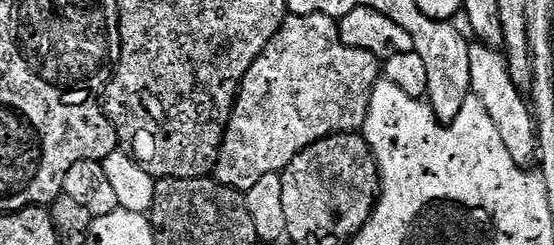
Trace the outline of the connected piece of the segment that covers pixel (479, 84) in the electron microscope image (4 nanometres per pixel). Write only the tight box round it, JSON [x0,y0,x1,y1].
[470,45,538,165]

